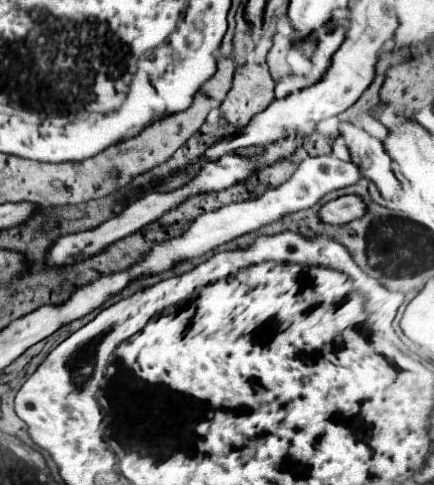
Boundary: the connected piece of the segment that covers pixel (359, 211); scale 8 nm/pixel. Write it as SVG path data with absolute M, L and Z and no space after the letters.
M359 195L339 197L335 201L329 201L319 211L319 215L321 215L323 221L337 223L337 225L343 225L343 223L349 223L349 221L361 219L365 213L367 213L367 205L365 205L365 201Z

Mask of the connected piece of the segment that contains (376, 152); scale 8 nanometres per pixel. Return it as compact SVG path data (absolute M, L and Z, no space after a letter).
M345 121L339 123L339 133L351 151L353 163L363 167L363 177L373 181L383 197L393 199L399 189L399 181L391 171L391 157L387 155L383 143L371 137L367 131Z

